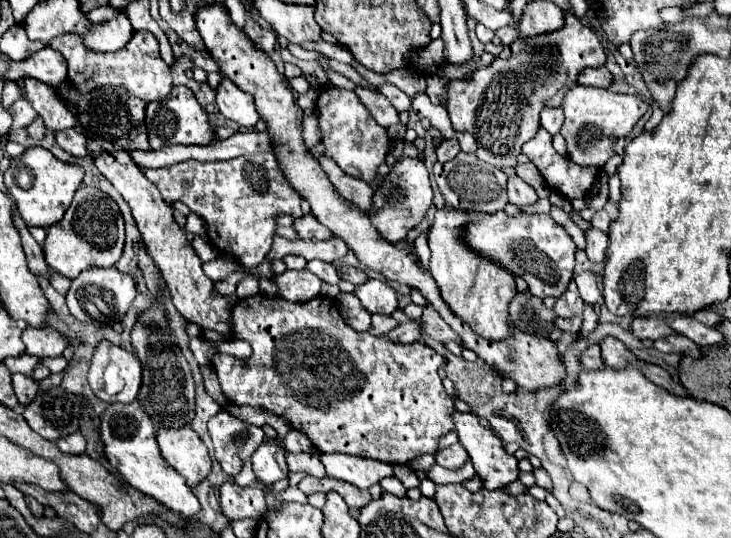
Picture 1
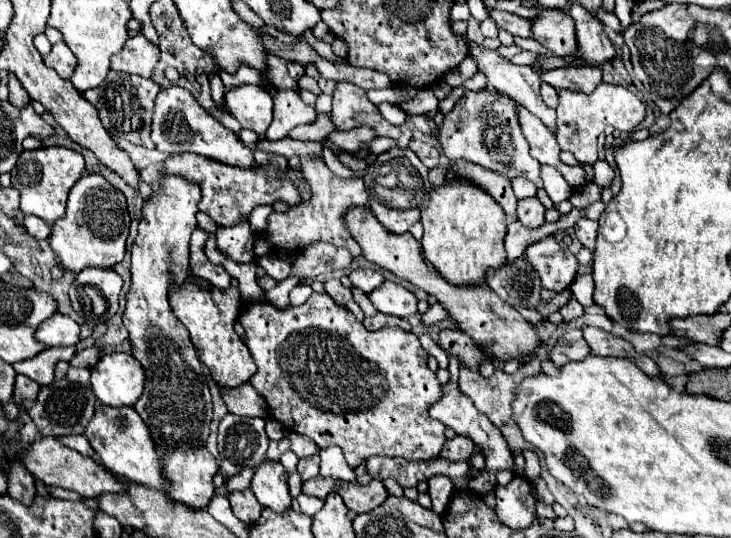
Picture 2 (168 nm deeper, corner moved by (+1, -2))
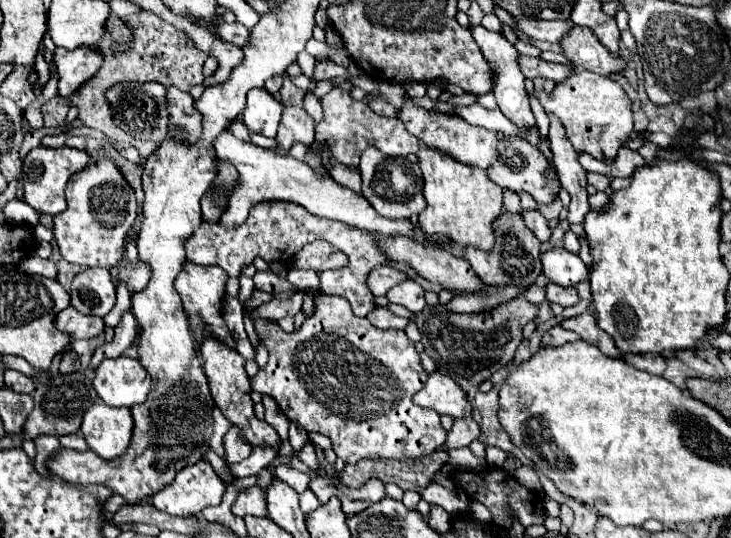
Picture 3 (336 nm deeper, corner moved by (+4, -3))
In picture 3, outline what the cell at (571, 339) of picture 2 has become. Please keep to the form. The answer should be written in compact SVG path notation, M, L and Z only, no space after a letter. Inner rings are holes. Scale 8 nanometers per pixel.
M557 325L557 327L551 327L543 335L541 345L543 347L561 347L565 343L575 343L575 341L579 341L579 335L577 333L571 333L571 331L567 331L567 329L563 329L563 327Z

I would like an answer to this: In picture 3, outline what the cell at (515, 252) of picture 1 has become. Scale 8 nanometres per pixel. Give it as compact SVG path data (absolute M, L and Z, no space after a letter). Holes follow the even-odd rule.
M547 249L541 253L543 275L561 287L575 287L579 281L587 279L587 267L579 255L569 253L567 249Z

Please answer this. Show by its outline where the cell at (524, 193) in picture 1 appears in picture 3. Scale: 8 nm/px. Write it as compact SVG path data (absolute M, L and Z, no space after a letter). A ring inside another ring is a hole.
M531 209L531 211L521 211L521 219L527 225L527 229L531 229L535 233L535 237L543 243L549 241L551 237L551 229L547 225L547 219L541 215L539 209Z

